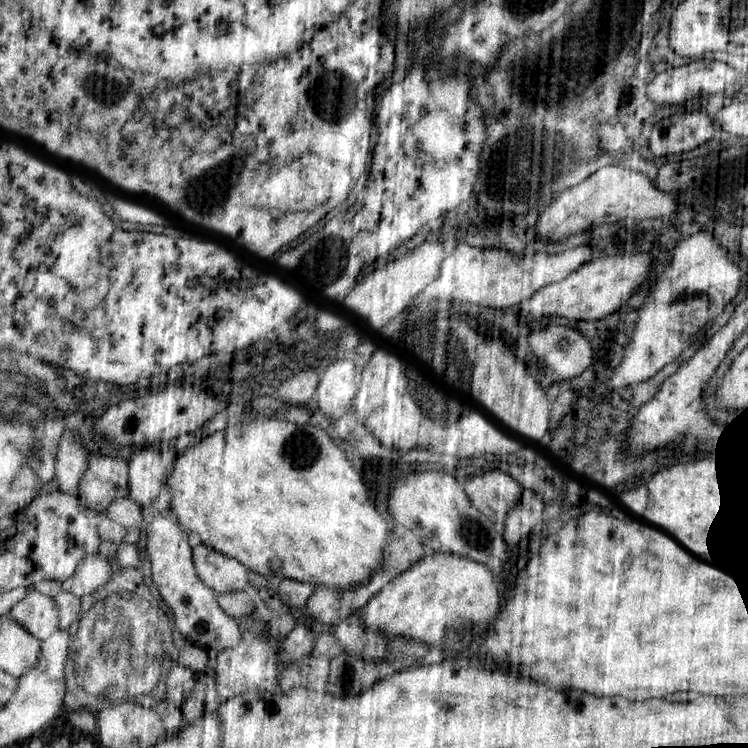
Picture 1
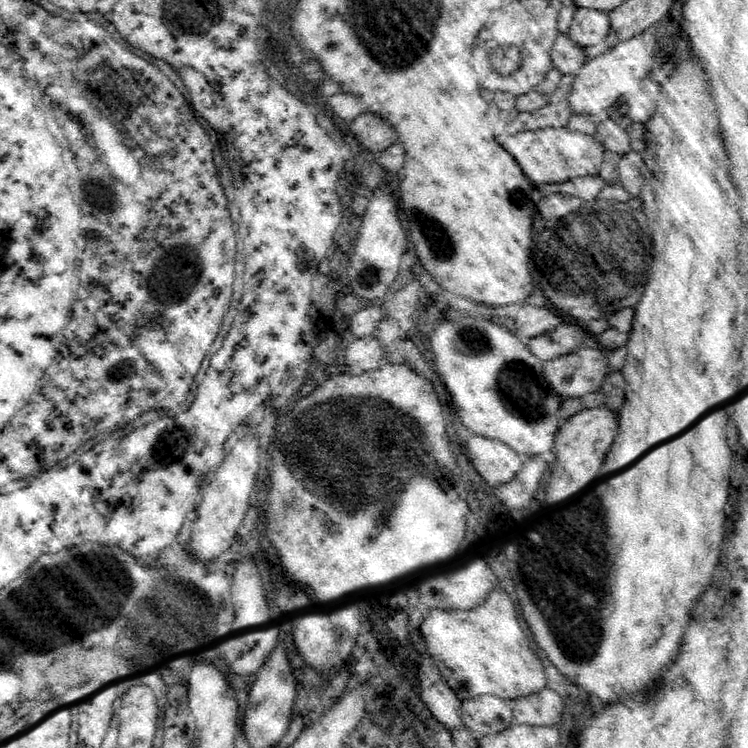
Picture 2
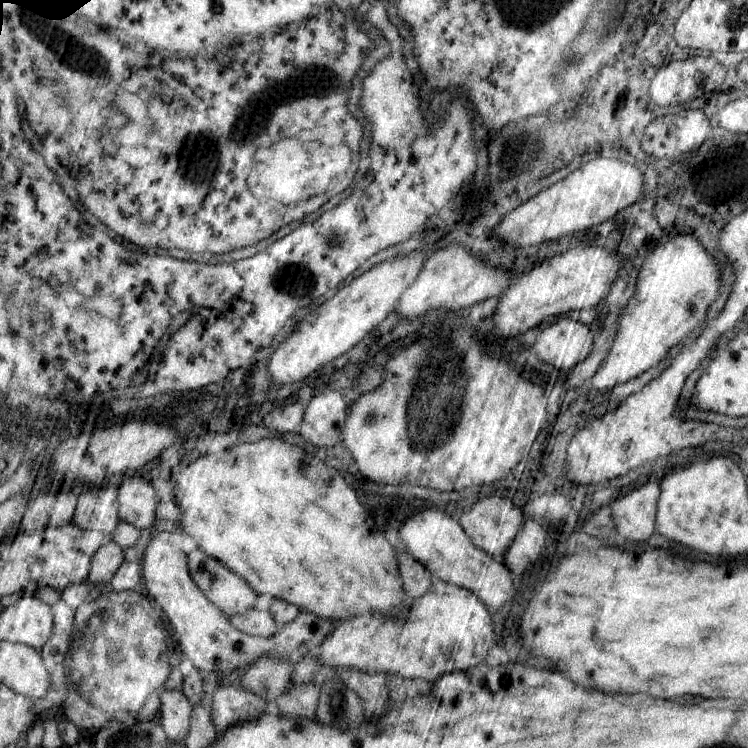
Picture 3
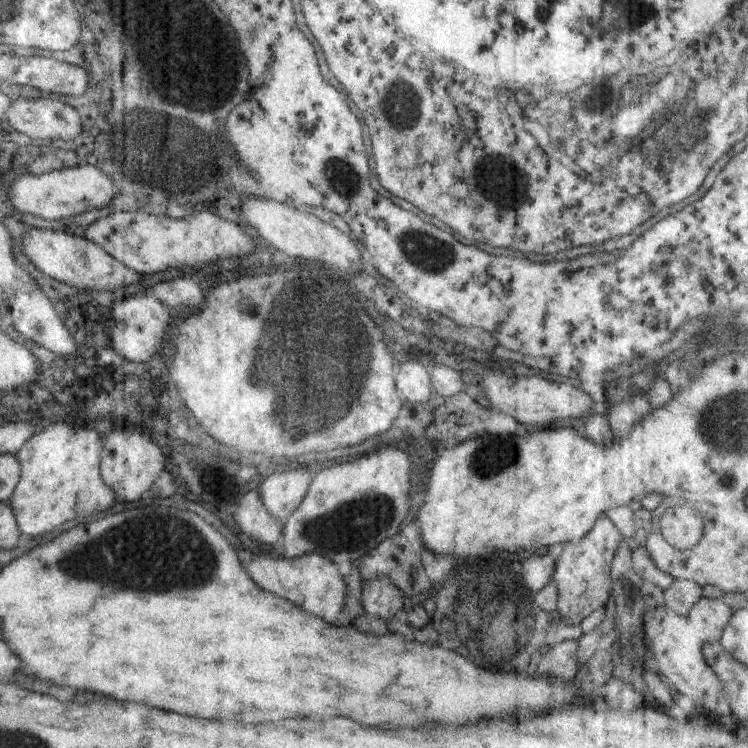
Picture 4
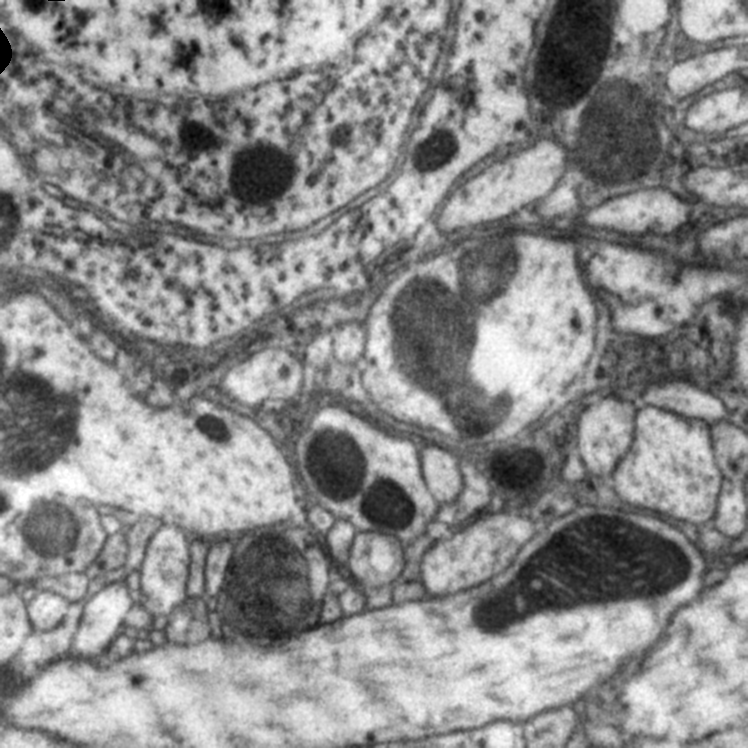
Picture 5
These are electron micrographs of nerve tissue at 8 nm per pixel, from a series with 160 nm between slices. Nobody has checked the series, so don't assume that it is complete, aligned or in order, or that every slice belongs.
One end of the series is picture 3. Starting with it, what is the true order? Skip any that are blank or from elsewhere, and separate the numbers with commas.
3, 1, 4, 2, 5

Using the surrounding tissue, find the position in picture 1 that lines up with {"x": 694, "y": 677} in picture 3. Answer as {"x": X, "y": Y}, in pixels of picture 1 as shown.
{"x": 697, "y": 671}

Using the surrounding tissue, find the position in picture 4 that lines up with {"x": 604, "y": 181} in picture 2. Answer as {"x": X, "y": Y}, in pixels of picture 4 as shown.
{"x": 558, "y": 616}

